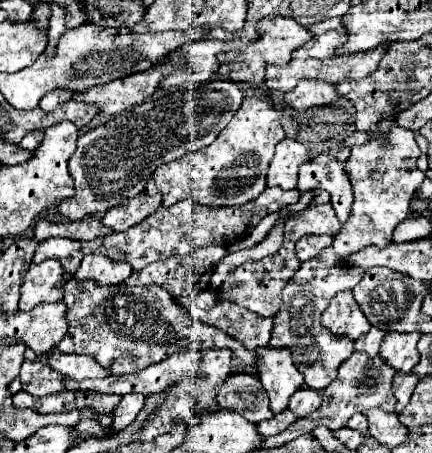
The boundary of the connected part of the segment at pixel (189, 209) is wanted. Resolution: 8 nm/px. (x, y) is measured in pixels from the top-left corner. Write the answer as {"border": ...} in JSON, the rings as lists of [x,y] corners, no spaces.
{"border":[[[266,188],[256,202],[248,202],[248,206],[236,206],[236,208],[220,208],[220,210],[208,210],[204,206],[188,206],[180,210],[180,206],[172,206],[168,210],[158,208],[154,214],[150,214],[140,226],[132,226],[124,232],[114,232],[108,236],[94,238],[92,242],[72,242],[66,238],[50,238],[38,244],[36,254],[32,262],[42,262],[46,258],[56,258],[60,260],[62,268],[70,274],[74,274],[82,262],[84,256],[88,254],[102,254],[114,262],[126,262],[130,264],[132,270],[142,270],[144,266],[160,260],[160,258],[170,258],[170,256],[186,256],[196,248],[208,246],[208,244],[218,244],[218,246],[230,246],[250,234],[250,230],[268,214],[280,212],[282,208],[296,204],[300,198],[300,192],[294,190],[280,190],[280,188]]]}

